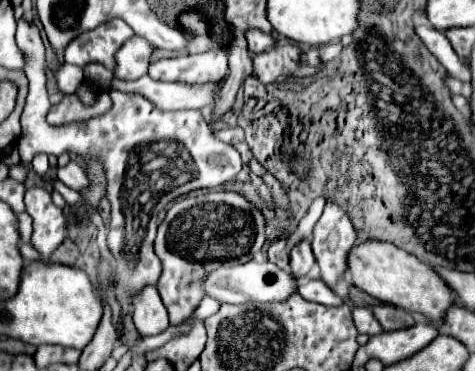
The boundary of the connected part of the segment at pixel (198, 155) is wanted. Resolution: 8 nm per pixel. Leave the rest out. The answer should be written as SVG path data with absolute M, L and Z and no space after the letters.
M24 19L18 21L18 31L16 31L16 43L26 55L26 67L24 73L30 81L30 93L26 99L26 107L22 113L22 135L18 139L18 149L20 149L20 159L22 161L32 161L36 153L52 153L52 155L62 155L62 153L74 153L82 159L84 165L90 165L94 159L100 159L104 165L104 175L106 175L106 197L110 201L110 225L108 225L108 249L114 257L114 271L116 271L116 281L114 281L114 293L120 303L120 319L118 319L118 339L122 337L124 329L124 317L132 315L132 295L140 293L148 285L156 285L160 275L162 275L162 263L156 257L152 245L156 237L156 227L158 227L158 213L166 207L168 201L176 199L178 195L184 195L192 189L202 189L202 187L218 187L226 181L236 179L238 171L242 169L242 159L240 153L230 145L220 141L214 133L212 127L206 123L200 111L184 109L184 111L160 111L152 101L138 93L122 93L122 91L110 91L110 97L114 101L112 109L106 115L100 115L96 119L90 119L86 123L74 123L74 125L62 125L62 127L50 127L46 123L46 115L51 103L49 99L44 99L46 93L46 77L44 77L44 45L38 33L38 27L32 23L26 23Z

